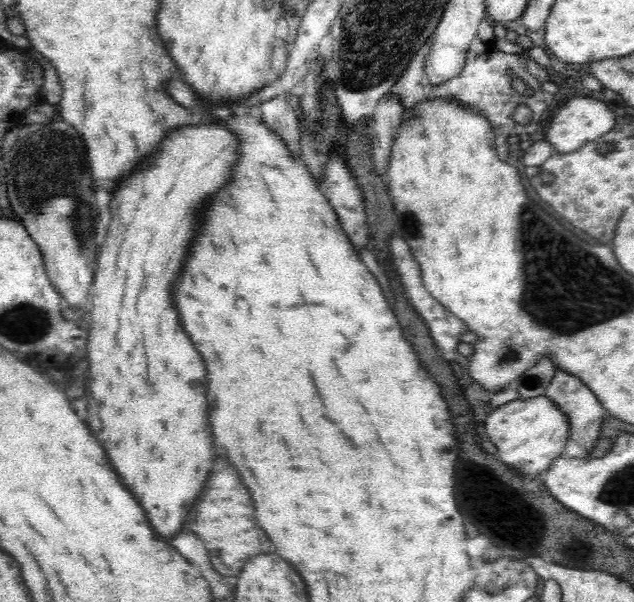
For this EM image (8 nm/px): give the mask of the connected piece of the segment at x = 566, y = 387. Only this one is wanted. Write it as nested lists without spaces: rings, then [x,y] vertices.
[[[555,370],[554,376],[546,387],[546,396],[565,412],[569,420],[569,439],[566,441],[563,455],[575,458],[588,458],[590,451],[596,444],[601,430],[602,420],[607,415],[604,407],[594,393],[585,385],[582,379],[565,371]]]

